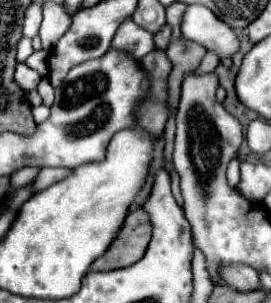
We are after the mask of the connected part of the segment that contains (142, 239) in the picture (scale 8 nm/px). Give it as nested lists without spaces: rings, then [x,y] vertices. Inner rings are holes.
[[[141,207],[137,211],[131,211],[125,219],[123,229],[119,231],[119,237],[113,241],[109,251],[91,265],[91,271],[123,269],[139,261],[149,245],[151,229],[153,227],[147,211],[143,211]]]

